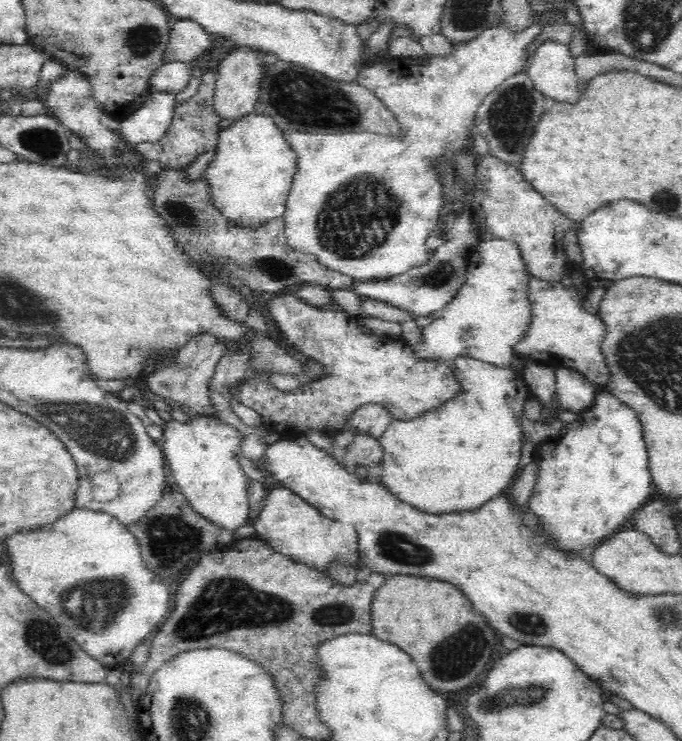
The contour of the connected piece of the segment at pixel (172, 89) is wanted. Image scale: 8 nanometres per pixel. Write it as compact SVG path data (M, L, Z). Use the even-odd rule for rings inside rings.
M163 62L150 76L149 90L152 93L164 91L178 95L187 88L190 76L195 74L196 69L194 63Z

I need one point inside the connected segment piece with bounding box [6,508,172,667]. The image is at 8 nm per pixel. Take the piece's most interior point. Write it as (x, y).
(86, 545)

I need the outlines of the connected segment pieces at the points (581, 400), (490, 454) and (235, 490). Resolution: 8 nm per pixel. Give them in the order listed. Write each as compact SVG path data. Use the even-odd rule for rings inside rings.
M554 367L557 410L580 413L592 406L596 387L577 370Z
M460 356L453 362L451 368L456 381L460 383L460 392L438 408L426 410L412 420L392 420L379 439L384 456L376 470L381 482L400 500L432 514L474 510L510 489L522 454L524 433L521 421L524 418L524 404L532 399L522 371L498 367L466 356Z
M189 412L188 417L190 420L186 422L175 419L164 421L159 444L179 491L198 514L223 528L218 544L225 545L237 540L235 531L244 526L250 516L248 485L251 479L244 473L244 465L240 465L239 461L245 434L217 416Z

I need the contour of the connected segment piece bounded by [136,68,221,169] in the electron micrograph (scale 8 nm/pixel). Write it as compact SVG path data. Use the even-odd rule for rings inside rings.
M212 68L202 74L202 84L198 93L192 98L180 103L175 109L174 122L167 130L166 136L157 142L138 144L136 149L149 160L160 160L161 166L168 169L188 169L193 161L204 153L211 153L217 149L219 139L218 124L220 116L213 108L213 99L217 84L217 73Z

